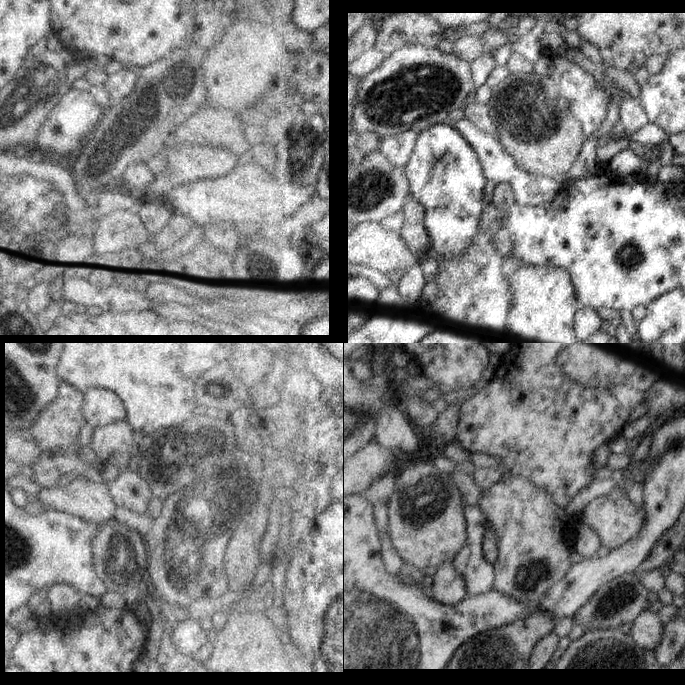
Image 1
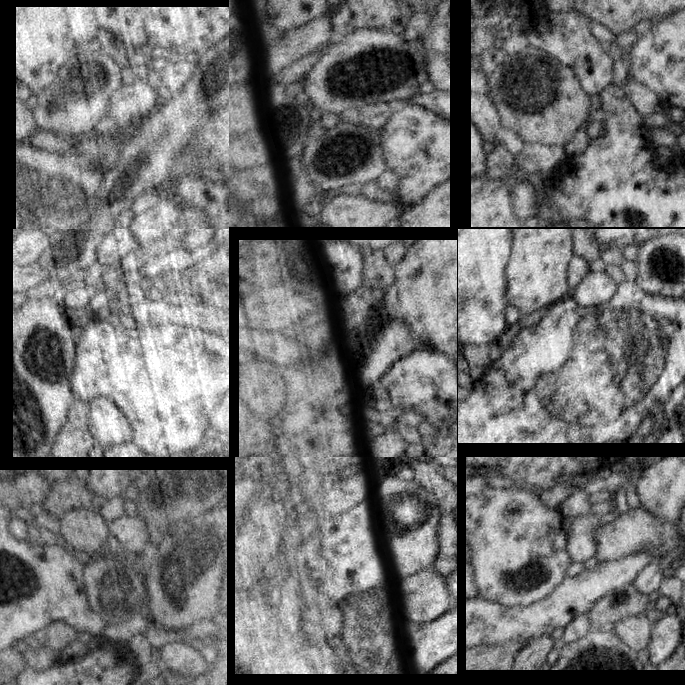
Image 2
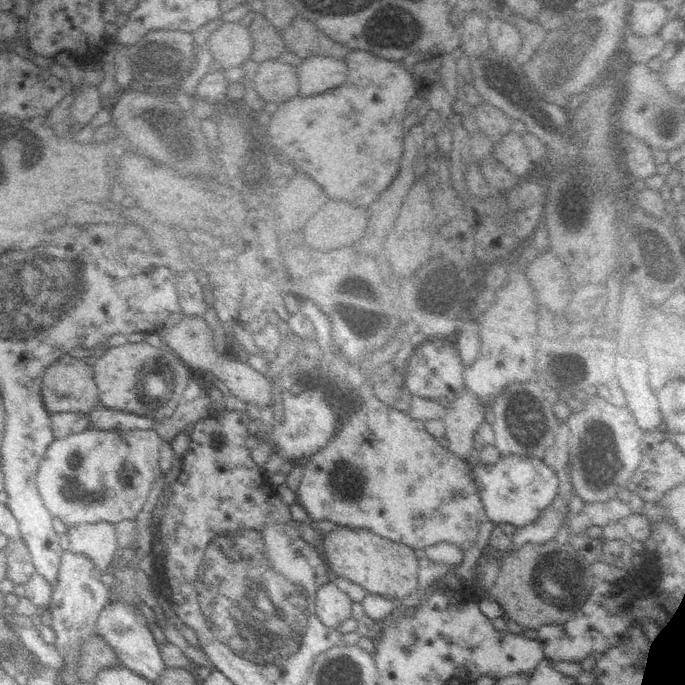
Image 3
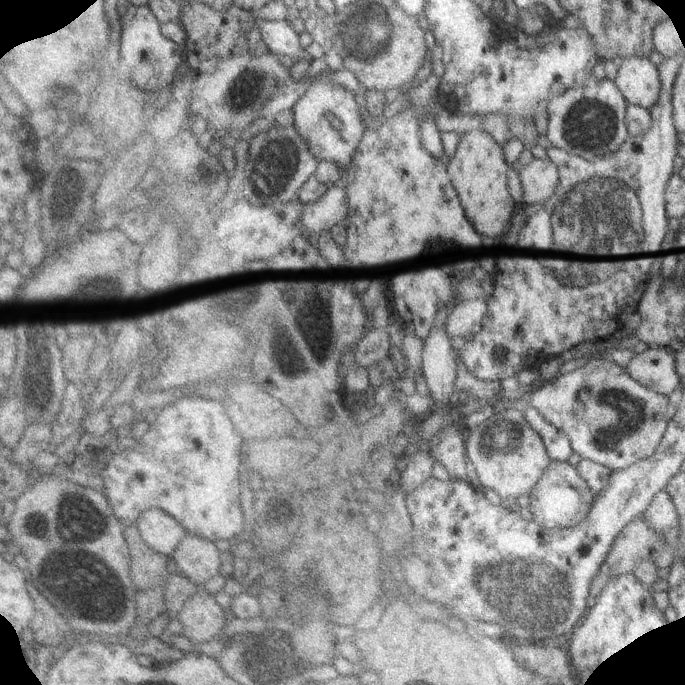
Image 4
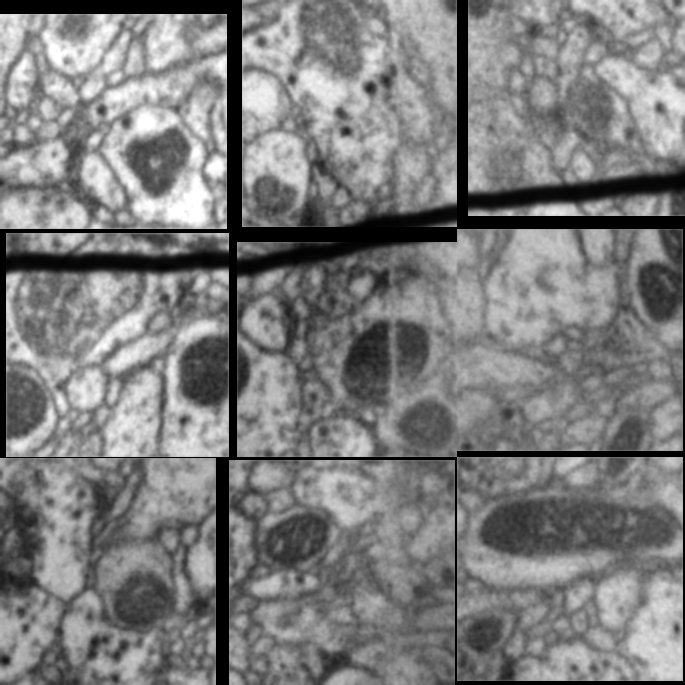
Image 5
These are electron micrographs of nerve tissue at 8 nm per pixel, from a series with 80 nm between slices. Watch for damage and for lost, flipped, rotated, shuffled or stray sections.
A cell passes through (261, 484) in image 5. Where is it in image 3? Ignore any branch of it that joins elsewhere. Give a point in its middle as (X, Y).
(462, 416)

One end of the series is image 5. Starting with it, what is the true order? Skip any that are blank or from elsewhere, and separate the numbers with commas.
5, 4, 3, 2, 1

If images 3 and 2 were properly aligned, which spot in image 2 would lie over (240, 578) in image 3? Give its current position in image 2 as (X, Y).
(585, 382)

